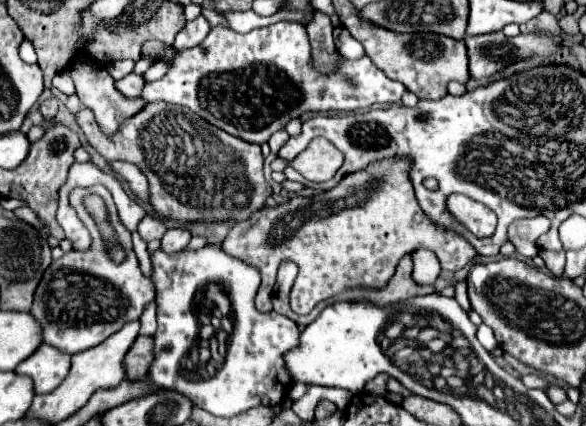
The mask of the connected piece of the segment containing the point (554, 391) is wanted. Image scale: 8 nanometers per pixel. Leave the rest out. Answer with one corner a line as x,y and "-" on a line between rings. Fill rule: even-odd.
550,384
550,386
544,388
544,392
546,392
546,396
552,400
552,404
560,404
560,402
568,400
566,390
564,390
560,384

